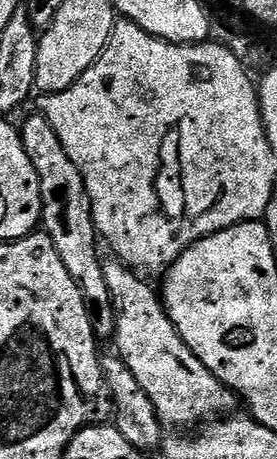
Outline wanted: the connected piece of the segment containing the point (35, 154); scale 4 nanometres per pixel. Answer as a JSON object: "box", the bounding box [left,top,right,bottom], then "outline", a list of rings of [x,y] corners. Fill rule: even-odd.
{"box":[19,112,115,339],"outline":[[[42,112],[34,113],[21,122],[19,135],[21,144],[25,144],[25,156],[29,156],[29,160],[33,163],[33,172],[37,172],[37,180],[41,184],[42,229],[53,240],[53,248],[57,248],[57,256],[61,256],[61,264],[65,264],[69,276],[73,276],[73,284],[81,288],[81,296],[91,317],[96,339],[114,339],[115,309],[111,303],[109,288],[105,284],[103,262],[101,257],[99,258],[100,243],[97,241],[97,231],[85,180],[81,172],[77,172],[77,164],[69,160],[69,152],[65,152],[65,144],[61,144],[61,136],[53,132],[53,124],[49,124],[49,120]]]}

